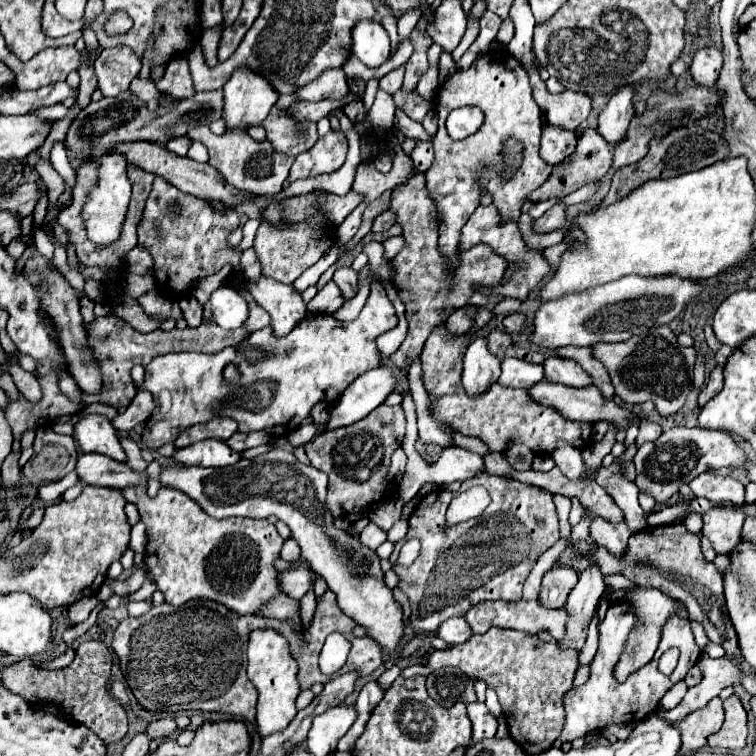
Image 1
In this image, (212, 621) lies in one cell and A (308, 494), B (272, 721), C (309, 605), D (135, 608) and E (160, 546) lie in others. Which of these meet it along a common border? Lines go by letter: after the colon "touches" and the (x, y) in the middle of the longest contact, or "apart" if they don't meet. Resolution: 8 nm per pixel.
A: touches (340, 607)
B: touches (247, 664)
C: touches (312, 616)
D: touches (142, 614)
E: touches (214, 601)

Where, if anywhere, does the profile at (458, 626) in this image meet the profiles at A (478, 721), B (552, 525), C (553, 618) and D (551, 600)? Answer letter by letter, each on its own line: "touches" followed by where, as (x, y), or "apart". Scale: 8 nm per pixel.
A: apart
B: touches (447, 619)
C: touches (468, 625)
D: apart

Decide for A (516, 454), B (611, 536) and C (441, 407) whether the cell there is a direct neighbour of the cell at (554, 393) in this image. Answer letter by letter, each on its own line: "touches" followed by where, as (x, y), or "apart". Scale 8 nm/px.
A: apart
B: apart
C: touches (556, 409)

